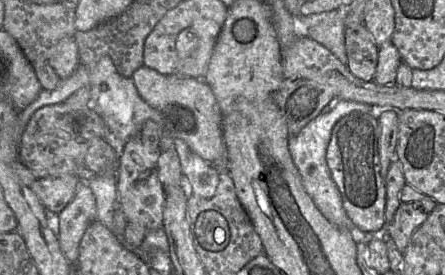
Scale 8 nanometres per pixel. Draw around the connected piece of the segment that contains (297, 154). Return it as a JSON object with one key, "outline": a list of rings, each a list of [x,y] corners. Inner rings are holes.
{"outline":[[[340,100],[330,112],[320,114],[309,122],[297,135],[289,136],[288,148],[293,162],[299,171],[306,192],[312,198],[323,216],[334,226],[349,231],[355,242],[368,244],[373,238],[380,234],[363,232],[353,224],[343,207],[340,192],[332,179],[326,161],[326,152],[335,124],[342,117],[355,111],[377,114],[377,111],[380,110],[376,110],[368,104]]]}

